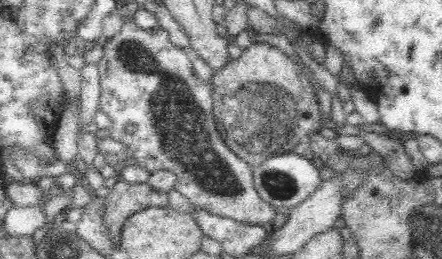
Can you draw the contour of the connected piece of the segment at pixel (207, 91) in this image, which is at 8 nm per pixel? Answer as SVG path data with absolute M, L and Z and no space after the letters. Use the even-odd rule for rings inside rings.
M133 17L124 18L122 30L120 33L109 39L106 45L104 45L102 59L97 63L99 83L101 87L99 109L106 113L110 118L109 137L118 142L122 142L122 144L126 146L126 157L132 157L135 159L134 164L148 170L149 173L158 170L168 170L176 175L177 186L175 190L179 191L181 195L187 198L187 200L192 203L192 205L195 205L195 207L205 209L208 213L213 213L214 215L228 217L240 223L261 225L269 229L278 210L267 201L264 201L257 194L257 191L254 188L252 167L247 161L240 159L225 144L225 141L219 134L219 128L215 126L214 116L212 115L211 85L203 82L202 79L197 76L194 68L192 68L192 63L193 58L186 55L184 49L177 48L172 44L167 31L164 31L161 28L144 30L136 25ZM128 123L135 126L136 131L134 131L134 133L126 133L126 125L128 125Z

